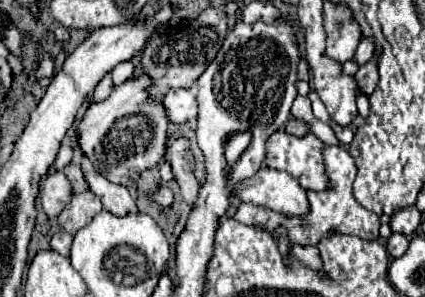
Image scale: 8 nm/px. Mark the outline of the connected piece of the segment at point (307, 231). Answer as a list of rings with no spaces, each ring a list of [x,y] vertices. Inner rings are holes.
[[[327,145],[323,151],[325,165],[327,165],[327,175],[333,183],[333,189],[327,191],[307,191],[309,203],[311,203],[311,213],[303,219],[287,219],[287,229],[289,237],[297,245],[317,245],[319,239],[323,239],[329,233],[341,233],[341,235],[355,235],[361,239],[377,239],[379,237],[379,217],[365,209],[361,203],[355,201],[353,197],[353,181],[357,175],[357,167],[353,157],[347,153],[345,147],[331,147]]]

